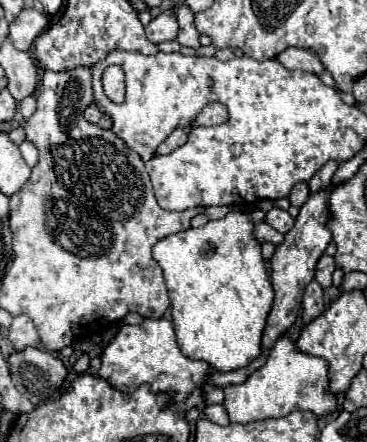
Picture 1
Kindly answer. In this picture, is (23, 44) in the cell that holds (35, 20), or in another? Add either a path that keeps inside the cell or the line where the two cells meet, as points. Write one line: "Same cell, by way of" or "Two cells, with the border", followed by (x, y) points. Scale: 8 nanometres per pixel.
Same cell, by way of (26, 30)

